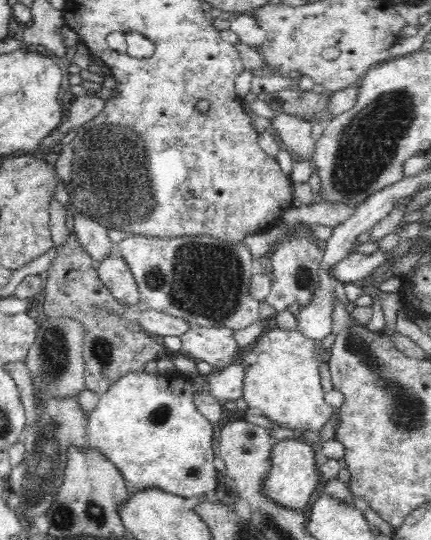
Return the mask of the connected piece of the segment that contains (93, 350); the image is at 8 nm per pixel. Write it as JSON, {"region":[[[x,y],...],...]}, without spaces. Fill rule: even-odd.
{"region":[[[70,232],[68,242],[56,247],[57,256],[50,264],[48,277],[43,283],[44,303],[41,316],[58,318],[67,316],[83,324],[86,334],[83,336],[83,359],[85,362],[86,389],[104,394],[126,372],[142,372],[146,362],[154,362],[160,357],[168,356],[164,344],[159,344],[146,331],[130,331],[128,320],[118,312],[124,307],[106,290],[106,286],[97,273],[96,262],[86,254],[78,241],[78,236]],[[103,308],[105,312],[100,311]]]}

